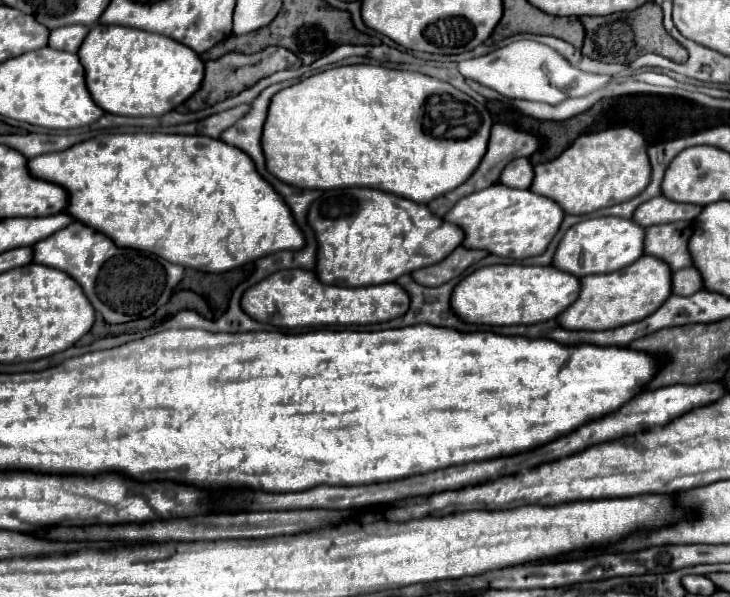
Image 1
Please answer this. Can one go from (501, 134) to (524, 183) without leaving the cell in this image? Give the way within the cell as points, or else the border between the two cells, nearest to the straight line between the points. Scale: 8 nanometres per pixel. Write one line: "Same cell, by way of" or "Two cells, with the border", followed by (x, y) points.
Two cells, with the border (498, 184), (500, 175), (503, 173), (504, 167), (508, 163), (510, 163), (510, 161), (522, 157), (527, 157), (531, 159)

